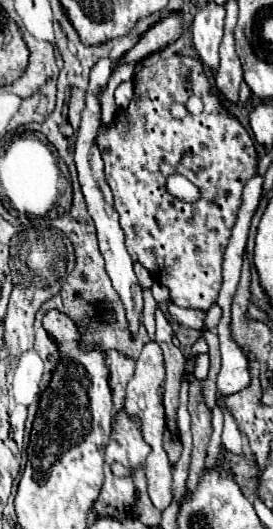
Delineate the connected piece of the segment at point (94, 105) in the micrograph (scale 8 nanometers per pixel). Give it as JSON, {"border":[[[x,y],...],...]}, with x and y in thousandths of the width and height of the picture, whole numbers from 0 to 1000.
{"border":[[[370,108],[341,127],[333,127],[333,142],[326,142],[326,164],[319,164],[319,180],[311,180],[311,206],[297,214],[297,236],[289,236],[289,251],[282,251],[282,267],[275,267],[275,316],[289,327],[289,346],[311,369],[311,384],[319,384],[319,399],[333,406],[333,414],[348,418],[355,429],[355,448],[363,448],[363,471],[370,482],[385,490],[392,501],[392,520],[414,531],[421,550],[436,554],[458,584],[465,584],[465,603],[473,603],[473,622],[495,633],[509,607],[516,607],[516,584],[524,584],[524,558],[516,558],[516,543],[502,535],[502,524],[487,516],[487,493],[480,482],[465,478],[458,456],[451,456],[451,437],[436,425],[436,406],[421,399],[414,388],[414,369],[399,361],[399,346],[385,346],[385,323],[377,323],[377,301],[370,301],[370,285],[355,285],[355,248],[370,240],[370,191],[348,183],[355,168],[385,164],[399,157],[399,146],[414,138],[414,123],[421,115],[399,108]]]}

